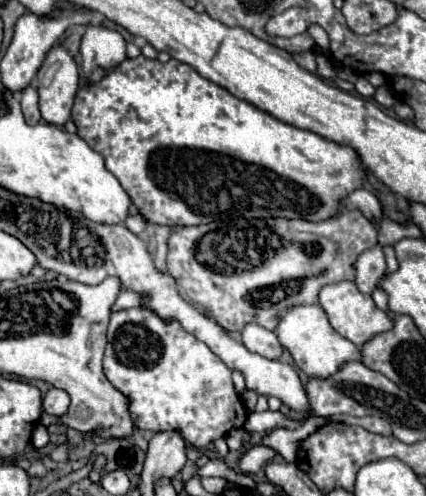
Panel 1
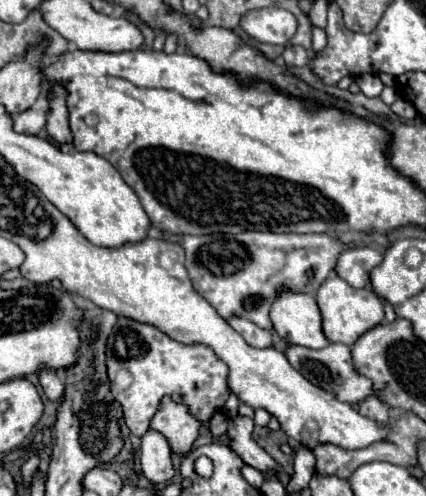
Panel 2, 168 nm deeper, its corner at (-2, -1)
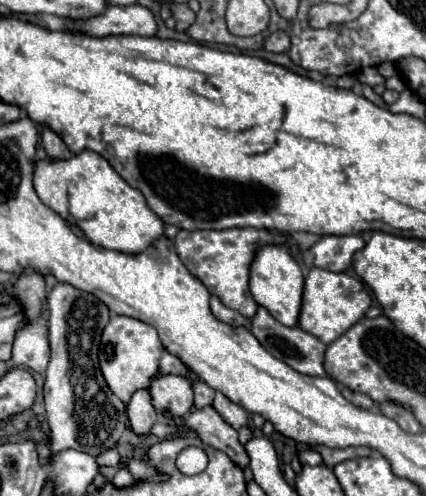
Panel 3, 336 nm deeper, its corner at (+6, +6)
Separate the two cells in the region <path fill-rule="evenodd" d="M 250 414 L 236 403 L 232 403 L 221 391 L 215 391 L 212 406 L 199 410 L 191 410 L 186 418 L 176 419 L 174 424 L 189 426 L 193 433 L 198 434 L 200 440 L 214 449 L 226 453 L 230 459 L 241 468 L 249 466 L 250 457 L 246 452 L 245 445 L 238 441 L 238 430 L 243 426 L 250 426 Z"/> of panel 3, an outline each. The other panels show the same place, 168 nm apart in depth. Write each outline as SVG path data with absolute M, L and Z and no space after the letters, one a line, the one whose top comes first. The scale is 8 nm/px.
M215 391L211 407L214 407L221 417L230 423L234 429L239 430L243 426L250 426L249 412L246 412L240 405L232 403L221 391Z
M214 407L193 409L186 418L176 419L174 424L189 426L203 443L226 453L241 468L249 466L250 457L245 445L238 441L238 430L226 422Z

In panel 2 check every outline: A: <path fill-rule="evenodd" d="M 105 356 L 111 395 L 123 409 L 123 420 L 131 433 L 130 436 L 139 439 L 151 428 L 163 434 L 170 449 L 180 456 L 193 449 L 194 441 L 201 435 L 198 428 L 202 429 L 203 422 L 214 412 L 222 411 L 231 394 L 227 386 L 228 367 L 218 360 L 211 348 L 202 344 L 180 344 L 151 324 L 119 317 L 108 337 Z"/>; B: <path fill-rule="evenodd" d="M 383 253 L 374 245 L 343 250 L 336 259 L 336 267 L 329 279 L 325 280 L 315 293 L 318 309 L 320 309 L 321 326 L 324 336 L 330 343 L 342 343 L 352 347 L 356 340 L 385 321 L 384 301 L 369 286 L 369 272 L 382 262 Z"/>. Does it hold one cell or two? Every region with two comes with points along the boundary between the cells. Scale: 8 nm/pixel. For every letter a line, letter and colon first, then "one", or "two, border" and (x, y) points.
A: two, border (202, 423), (181, 401), (167, 394), (151, 417), (148, 424), (150, 427)
B: two, border (334, 275), (336, 274), (355, 288), (368, 286)

